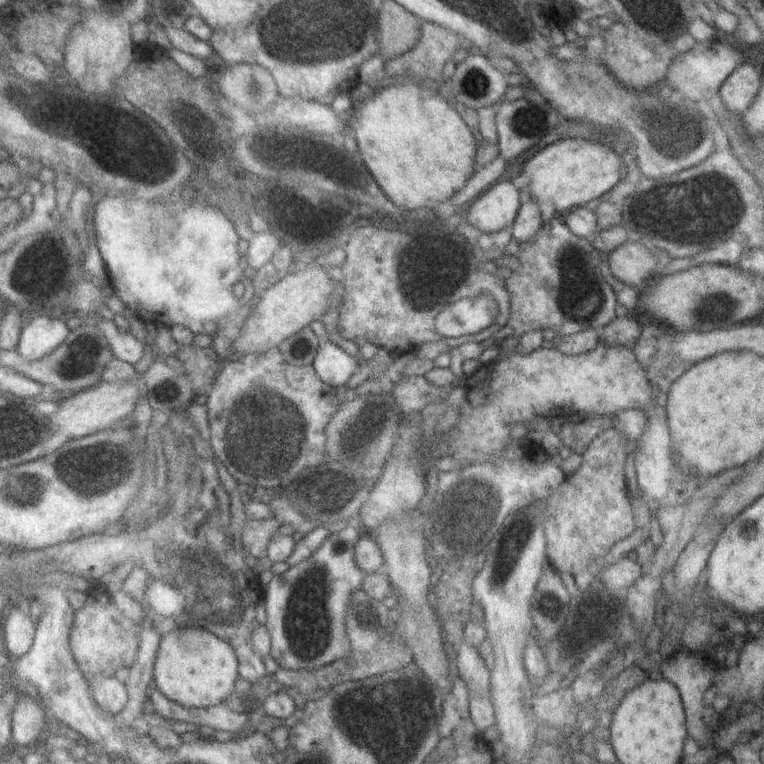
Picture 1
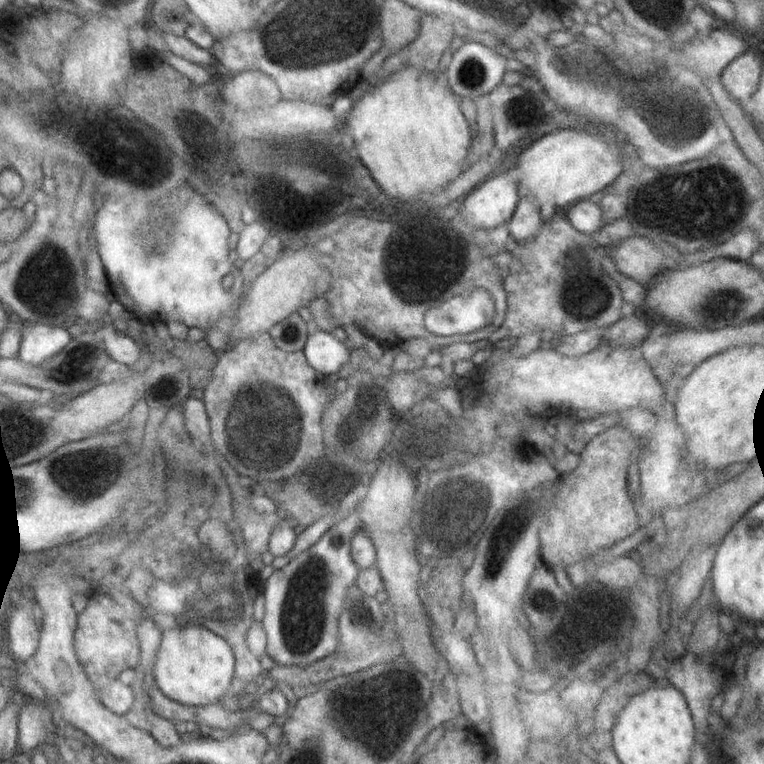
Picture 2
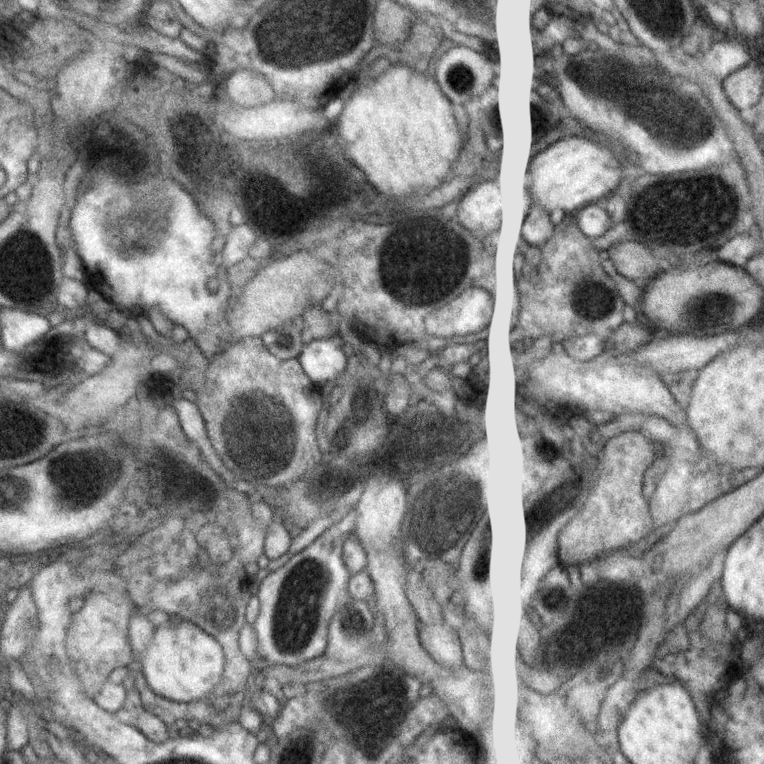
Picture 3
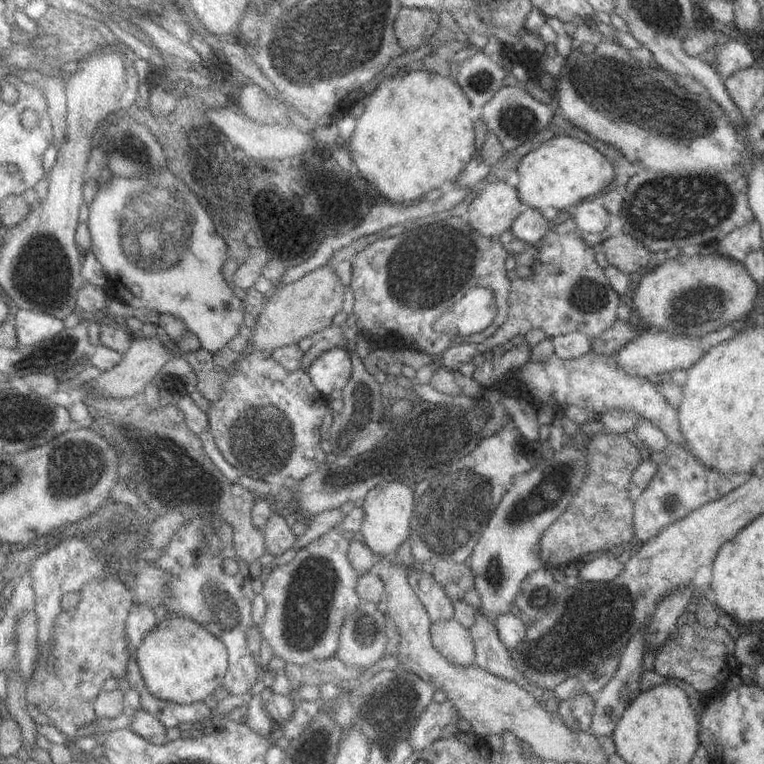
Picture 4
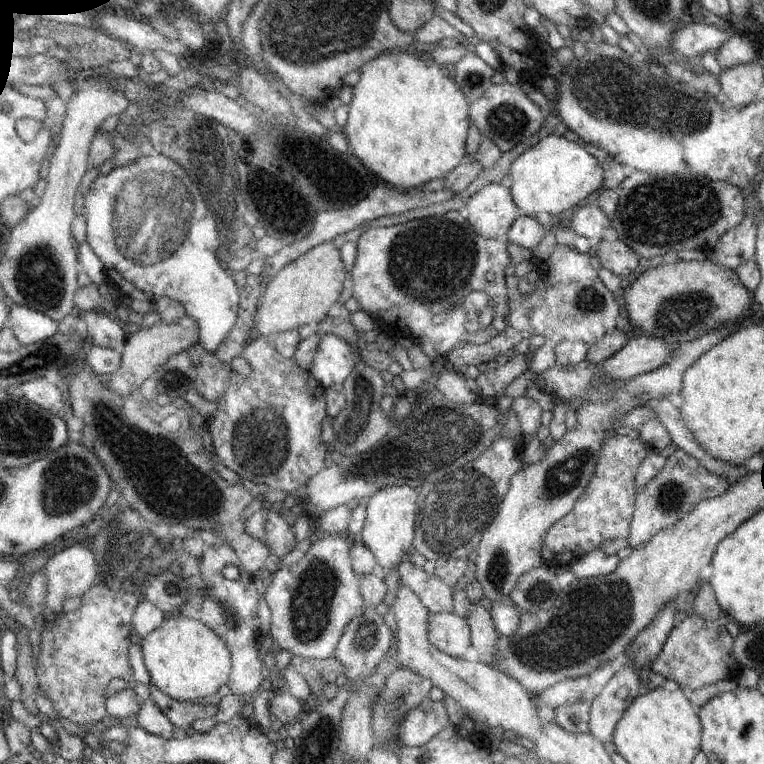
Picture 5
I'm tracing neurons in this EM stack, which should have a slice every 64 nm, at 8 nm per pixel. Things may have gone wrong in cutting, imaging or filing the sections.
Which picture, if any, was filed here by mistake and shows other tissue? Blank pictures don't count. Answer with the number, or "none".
none

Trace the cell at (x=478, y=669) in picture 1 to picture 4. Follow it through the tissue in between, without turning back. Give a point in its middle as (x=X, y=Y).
(x=454, y=643)

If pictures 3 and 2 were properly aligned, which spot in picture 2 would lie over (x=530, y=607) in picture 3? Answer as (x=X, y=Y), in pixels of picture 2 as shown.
(x=516, y=606)

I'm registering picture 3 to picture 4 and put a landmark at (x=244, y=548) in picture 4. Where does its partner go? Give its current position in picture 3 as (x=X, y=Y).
(x=243, y=553)

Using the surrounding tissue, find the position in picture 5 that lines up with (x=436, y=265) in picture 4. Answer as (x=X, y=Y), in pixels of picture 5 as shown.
(x=438, y=260)

